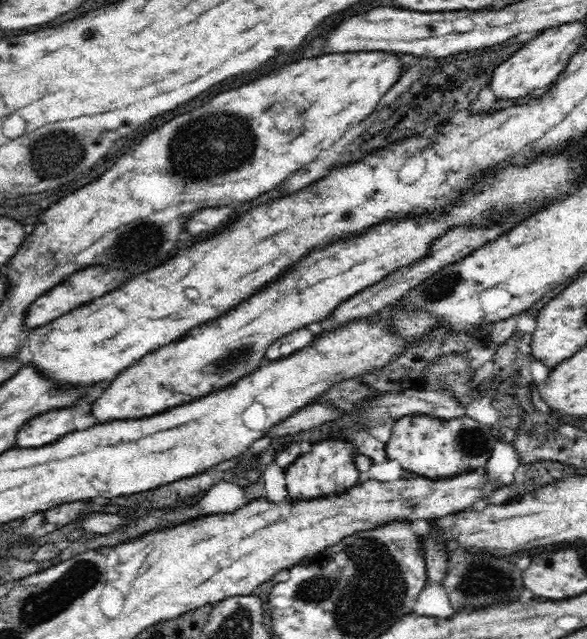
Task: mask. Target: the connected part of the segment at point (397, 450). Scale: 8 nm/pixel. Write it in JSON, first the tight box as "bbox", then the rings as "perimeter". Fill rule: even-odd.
{"bbox":[385,414,501,478],"perimeter":[[[422,414],[402,416],[395,420],[385,449],[390,460],[398,460],[404,470],[410,470],[414,474],[430,478],[458,476],[462,472],[486,466],[494,444],[501,442],[500,431],[485,427],[485,430],[481,430],[480,423],[468,415],[450,420],[435,419]]]}

